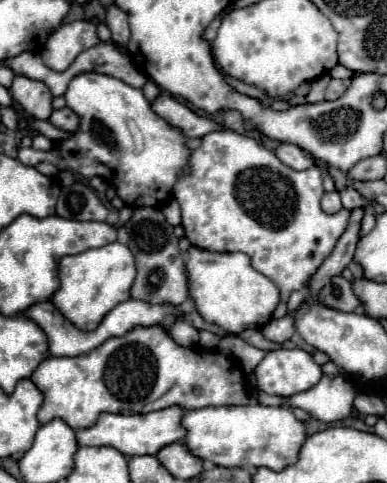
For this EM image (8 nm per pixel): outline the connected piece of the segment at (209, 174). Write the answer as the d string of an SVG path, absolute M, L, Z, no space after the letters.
M227 129L211 131L201 139L201 145L195 151L191 151L187 167L179 173L173 185L173 195L183 213L181 225L185 229L185 237L189 239L189 243L207 251L241 251L249 255L253 269L271 279L281 291L281 301L273 311L275 319L287 315L289 295L319 269L323 257L331 253L335 241L341 237L347 225L347 209L327 215L319 207L323 193L325 191L319 169L295 171L281 163L273 151L265 149L255 139L231 133Z

